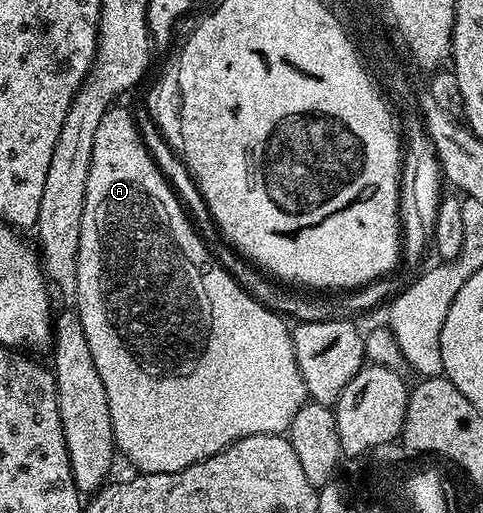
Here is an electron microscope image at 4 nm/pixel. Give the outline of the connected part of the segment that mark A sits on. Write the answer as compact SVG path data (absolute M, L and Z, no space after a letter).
M120 105L112 106L101 117L101 125L97 125L97 137L93 137L93 161L89 165L89 181L85 185L85 205L81 221L81 245L77 253L77 277L75 278L74 294L79 295L77 314L85 341L89 341L89 353L93 353L93 365L97 365L97 373L101 373L101 385L105 385L105 397L109 397L109 417L111 428L115 434L115 445L131 458L136 472L144 475L153 473L177 473L184 471L202 459L208 459L221 449L225 449L233 441L241 437L249 437L257 433L286 432L291 426L297 409L308 402L309 396L305 389L305 381L298 371L295 360L293 341L290 339L292 328L287 327L288 320L272 311L266 302L258 303L217 260L211 256L203 239L191 228L183 207L177 196L171 192L165 176L159 172L155 159L149 148L143 144L143 135L135 124L135 119Z

